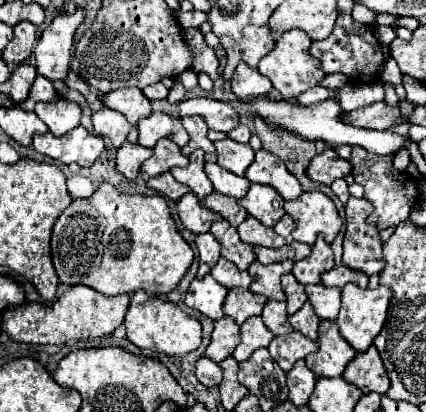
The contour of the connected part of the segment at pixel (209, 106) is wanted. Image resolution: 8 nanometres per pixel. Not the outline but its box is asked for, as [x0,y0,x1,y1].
[179,98,241,132]

